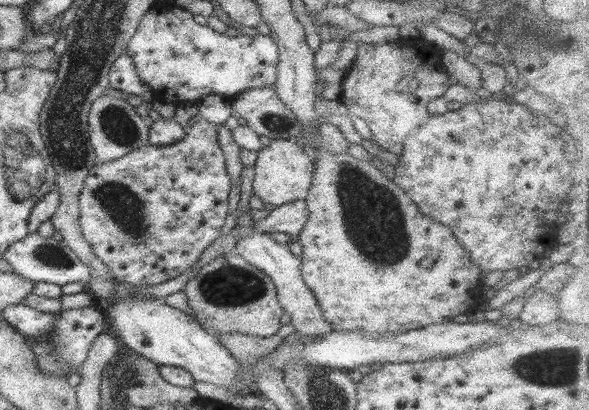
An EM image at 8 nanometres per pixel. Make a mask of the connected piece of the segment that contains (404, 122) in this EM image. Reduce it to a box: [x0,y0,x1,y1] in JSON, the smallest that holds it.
[340,36,452,159]

